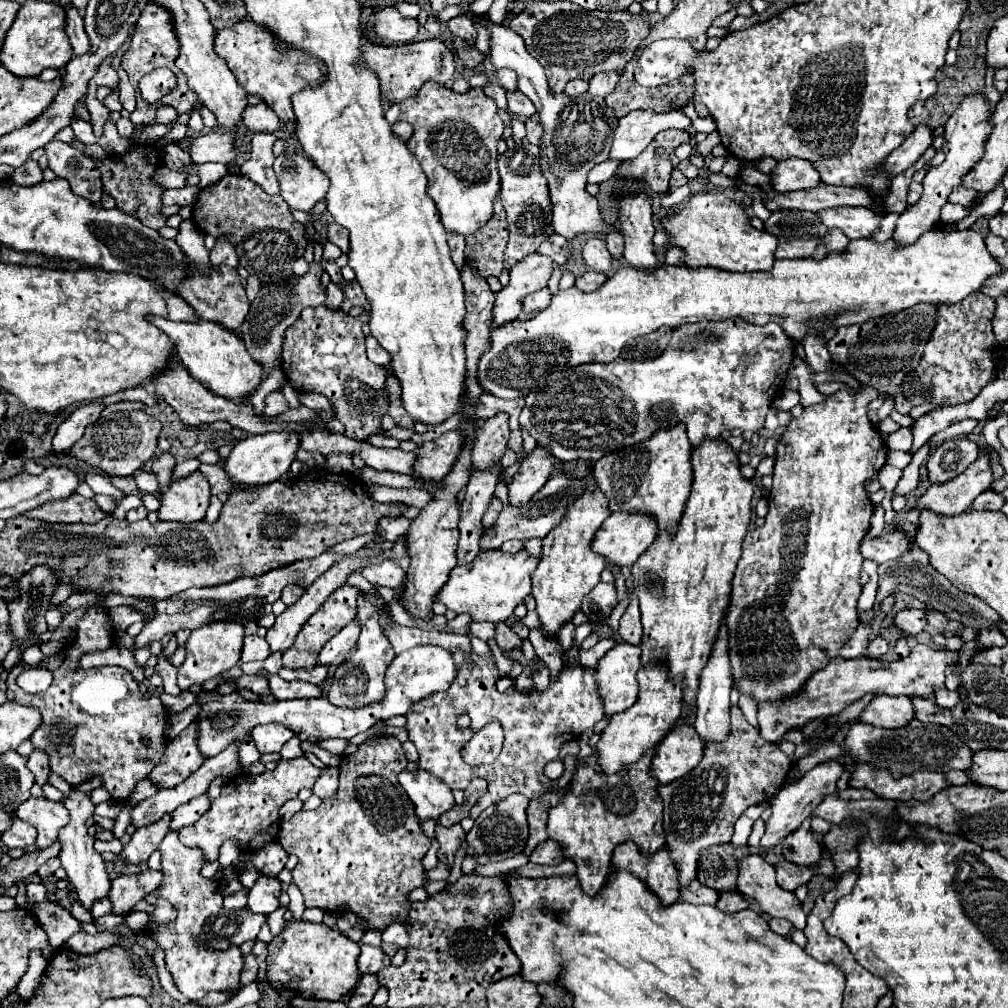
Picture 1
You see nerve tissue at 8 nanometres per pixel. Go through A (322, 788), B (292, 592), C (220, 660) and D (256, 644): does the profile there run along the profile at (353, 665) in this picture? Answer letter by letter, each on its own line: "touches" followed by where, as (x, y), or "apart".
A: apart
B: apart
C: apart
D: apart

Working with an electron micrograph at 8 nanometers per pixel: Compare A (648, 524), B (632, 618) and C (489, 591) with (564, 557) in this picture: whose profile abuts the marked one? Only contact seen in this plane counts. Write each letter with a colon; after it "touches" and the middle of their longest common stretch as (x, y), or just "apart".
A: touches (593, 538)
B: apart
C: touches (531, 576)

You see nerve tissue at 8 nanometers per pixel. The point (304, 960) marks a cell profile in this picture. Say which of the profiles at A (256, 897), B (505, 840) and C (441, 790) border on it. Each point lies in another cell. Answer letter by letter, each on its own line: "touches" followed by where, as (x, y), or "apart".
A: apart
B: apart
C: apart

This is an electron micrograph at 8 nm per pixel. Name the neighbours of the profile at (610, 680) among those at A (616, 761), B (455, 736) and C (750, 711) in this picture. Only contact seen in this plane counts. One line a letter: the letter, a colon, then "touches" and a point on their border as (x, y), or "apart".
A: touches (635, 700)
B: touches (597, 694)
C: apart

